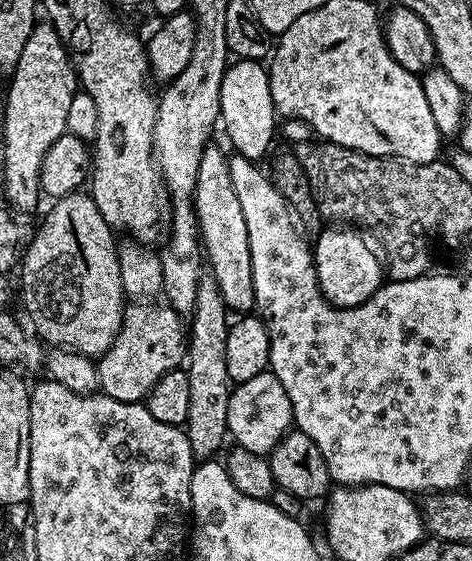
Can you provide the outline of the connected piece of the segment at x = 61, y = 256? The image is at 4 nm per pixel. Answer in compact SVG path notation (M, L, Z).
M92 193L68 194L52 205L19 263L19 298L21 294L42 343L97 360L111 348L127 305L119 272L119 242L113 239L115 231L103 220Z

